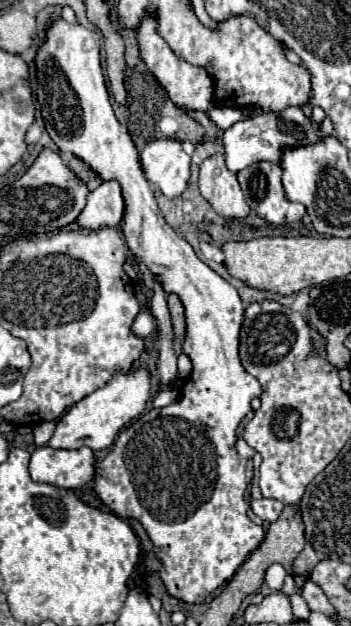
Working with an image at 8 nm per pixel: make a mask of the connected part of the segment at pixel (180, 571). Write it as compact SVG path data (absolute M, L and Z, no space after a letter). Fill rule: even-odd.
M62 17L52 19L46 27L44 43L36 51L34 65L38 79L36 99L42 103L40 111L48 135L62 153L70 151L72 155L86 161L90 169L96 171L104 181L116 179L122 185L122 195L126 201L124 237L130 251L162 281L166 293L176 293L180 297L186 309L184 353L192 361L192 371L182 387L180 399L168 407L148 411L130 427L126 427L112 451L96 465L92 483L94 493L112 513L142 523L154 545L154 555L162 563L158 577L166 585L168 593L184 603L202 603L208 595L232 579L236 569L264 539L264 529L248 519L250 503L244 497L248 487L244 475L246 459L240 457L234 447L236 427L250 411L250 401L262 393L262 387L250 373L244 371L238 357L244 303L238 291L206 263L202 263L192 245L164 221L154 199L154 191L142 173L138 149L134 147L130 135L122 131L122 125L110 105L104 71L100 65L100 35L82 27L80 23L68 23Z

